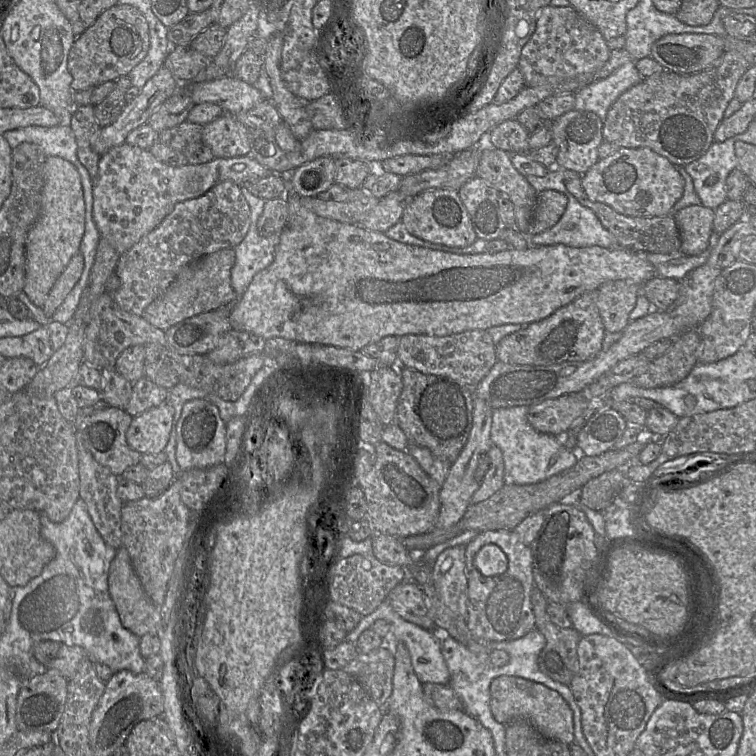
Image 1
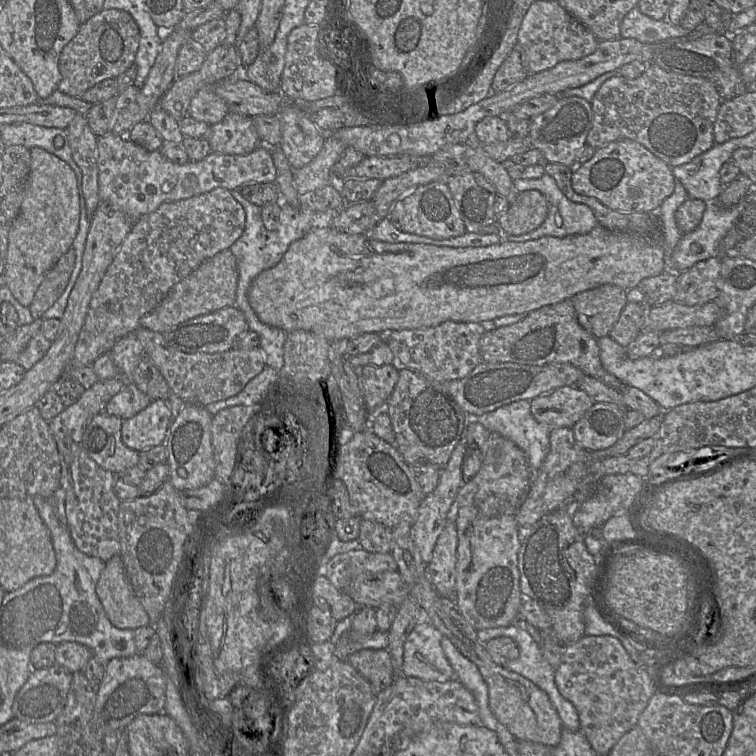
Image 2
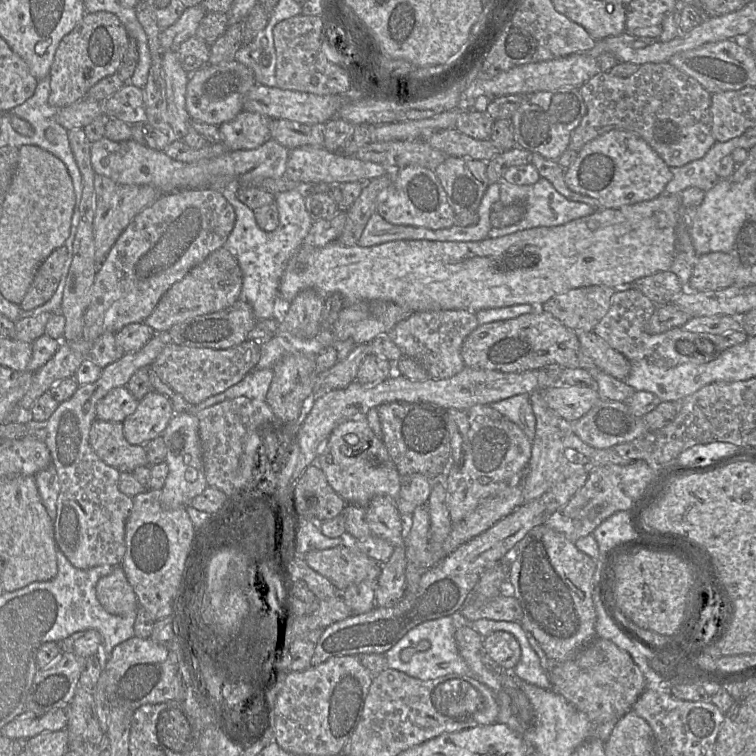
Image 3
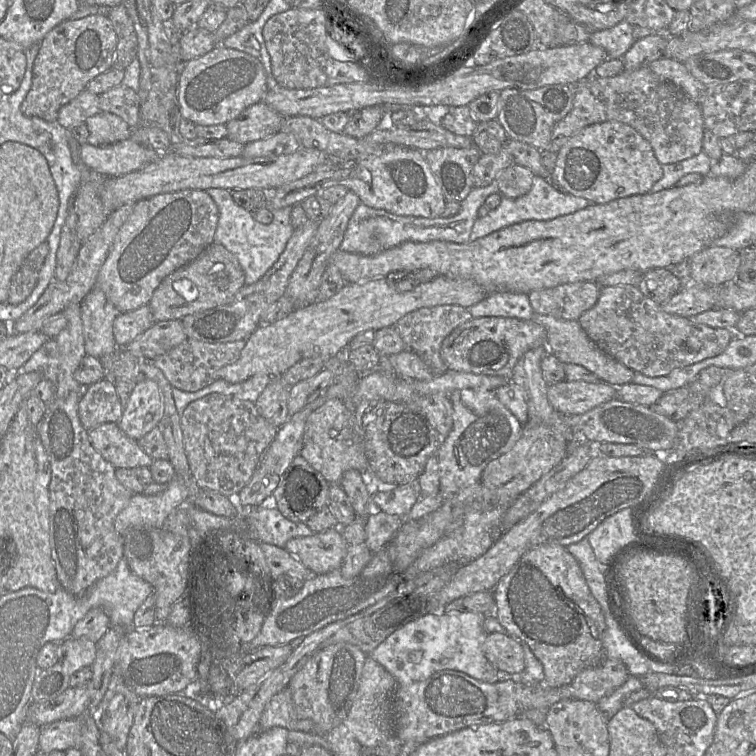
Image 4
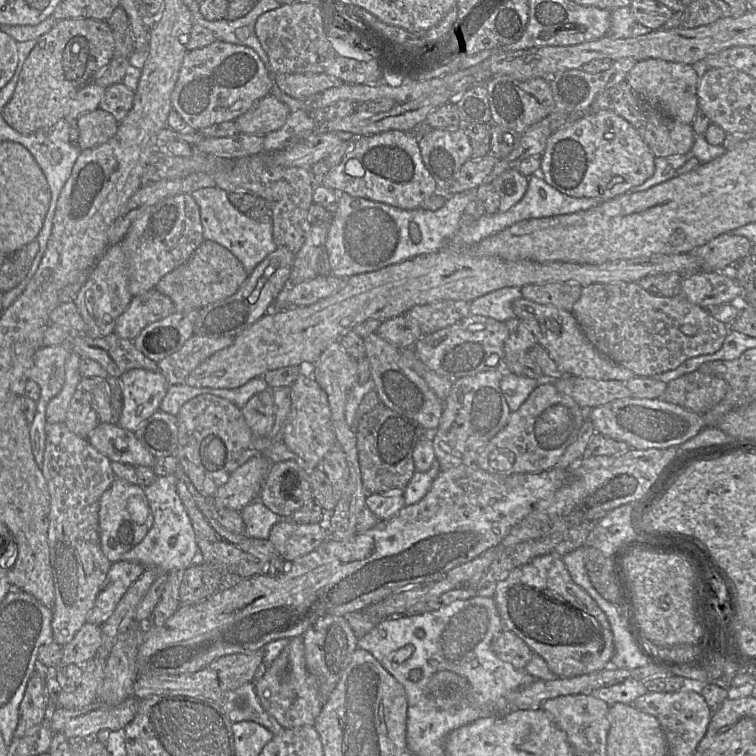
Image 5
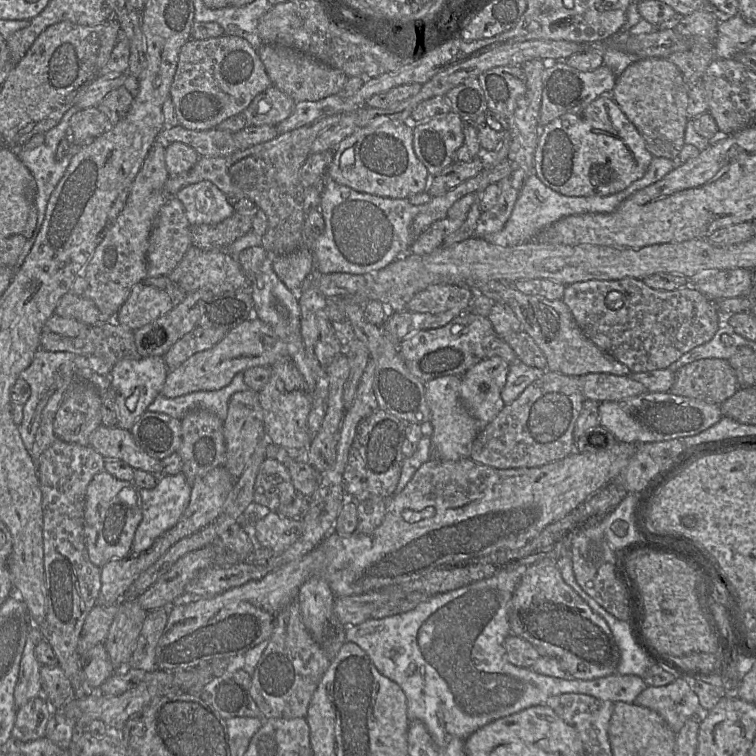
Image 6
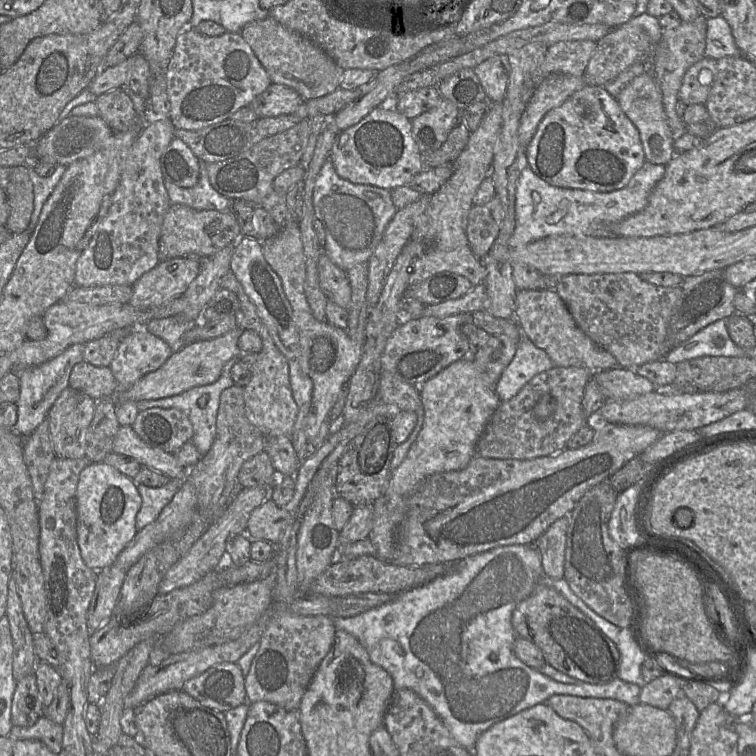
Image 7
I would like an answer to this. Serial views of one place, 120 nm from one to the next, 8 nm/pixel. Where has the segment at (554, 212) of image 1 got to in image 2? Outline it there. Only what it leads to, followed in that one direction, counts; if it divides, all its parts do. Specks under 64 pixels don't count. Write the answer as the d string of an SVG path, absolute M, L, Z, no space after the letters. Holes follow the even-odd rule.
M537 190L521 192L508 212L497 218L503 232L521 235L537 229L545 221L548 203L545 196Z

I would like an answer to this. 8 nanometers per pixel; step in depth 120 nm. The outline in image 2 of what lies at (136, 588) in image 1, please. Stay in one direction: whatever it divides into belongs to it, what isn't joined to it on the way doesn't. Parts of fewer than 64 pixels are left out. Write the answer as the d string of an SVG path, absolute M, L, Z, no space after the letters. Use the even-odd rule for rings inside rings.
M120 555L106 562L96 584L96 594L114 627L135 630L150 625L147 612L132 590Z

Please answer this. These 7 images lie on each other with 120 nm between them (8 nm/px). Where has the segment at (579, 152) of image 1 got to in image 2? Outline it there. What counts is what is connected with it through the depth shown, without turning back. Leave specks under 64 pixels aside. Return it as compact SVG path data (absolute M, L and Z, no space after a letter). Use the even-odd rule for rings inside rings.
M559 95L559 99L551 108L529 120L528 138L531 147L542 152L545 162L563 164L574 170L577 154L586 145L587 135L593 124L590 102L578 96Z

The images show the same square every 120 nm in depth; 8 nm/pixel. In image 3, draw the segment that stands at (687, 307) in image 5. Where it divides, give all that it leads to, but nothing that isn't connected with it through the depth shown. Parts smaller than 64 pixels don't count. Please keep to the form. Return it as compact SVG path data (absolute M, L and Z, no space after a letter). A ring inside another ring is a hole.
M634 286L616 290L611 297L607 314L595 326L593 332L629 361L647 360L658 367L708 363L727 348L741 344L749 337L742 329L725 334L711 334L690 332L682 327L675 327L660 334L649 334L646 332L646 325L655 308L656 305Z

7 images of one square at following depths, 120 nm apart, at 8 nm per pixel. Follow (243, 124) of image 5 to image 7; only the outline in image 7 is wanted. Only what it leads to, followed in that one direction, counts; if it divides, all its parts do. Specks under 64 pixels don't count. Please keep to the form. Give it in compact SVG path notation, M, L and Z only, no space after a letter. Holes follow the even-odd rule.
M272 83L249 105L259 118L294 114L305 100L289 86Z

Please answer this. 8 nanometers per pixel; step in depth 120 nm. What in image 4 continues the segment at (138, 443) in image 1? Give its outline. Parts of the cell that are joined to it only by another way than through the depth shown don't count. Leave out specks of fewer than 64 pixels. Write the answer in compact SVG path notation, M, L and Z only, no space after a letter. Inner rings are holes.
M154 381L135 384L118 426L128 437L139 440L157 427L163 415L163 397Z

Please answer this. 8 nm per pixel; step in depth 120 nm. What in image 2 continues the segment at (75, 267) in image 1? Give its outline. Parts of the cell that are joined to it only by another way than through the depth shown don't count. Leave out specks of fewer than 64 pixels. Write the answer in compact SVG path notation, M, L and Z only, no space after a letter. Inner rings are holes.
M71 247L64 255L60 257L60 259L56 262L56 264L45 274L41 284L39 285L33 301L29 306L29 310L35 319L41 319L42 314L48 310L57 299L63 294L66 289L71 274L74 270L74 261L75 261L75 252Z

